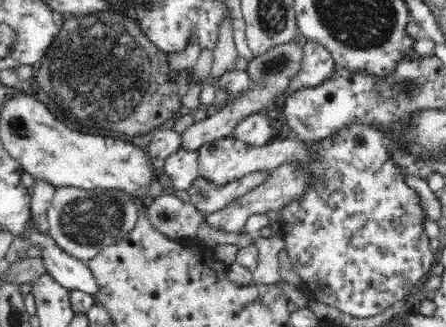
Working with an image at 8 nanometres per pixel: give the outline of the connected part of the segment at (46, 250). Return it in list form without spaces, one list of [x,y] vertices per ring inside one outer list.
[[[35,224],[32,230],[26,233],[26,237],[32,245],[41,245],[43,253],[40,255],[44,261],[47,273],[57,283],[61,284],[69,291],[83,291],[83,293],[93,296],[93,300],[98,301],[96,295],[99,291],[99,284],[84,262],[62,250],[51,236],[39,234]]]

